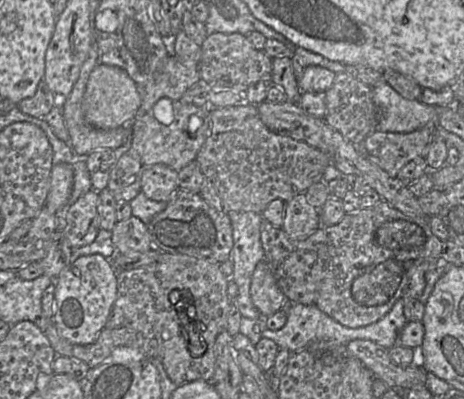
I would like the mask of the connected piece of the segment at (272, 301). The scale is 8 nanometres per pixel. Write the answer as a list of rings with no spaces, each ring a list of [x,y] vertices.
[[[265,260],[260,261],[254,270],[250,295],[253,304],[265,318],[281,310],[287,300]]]

